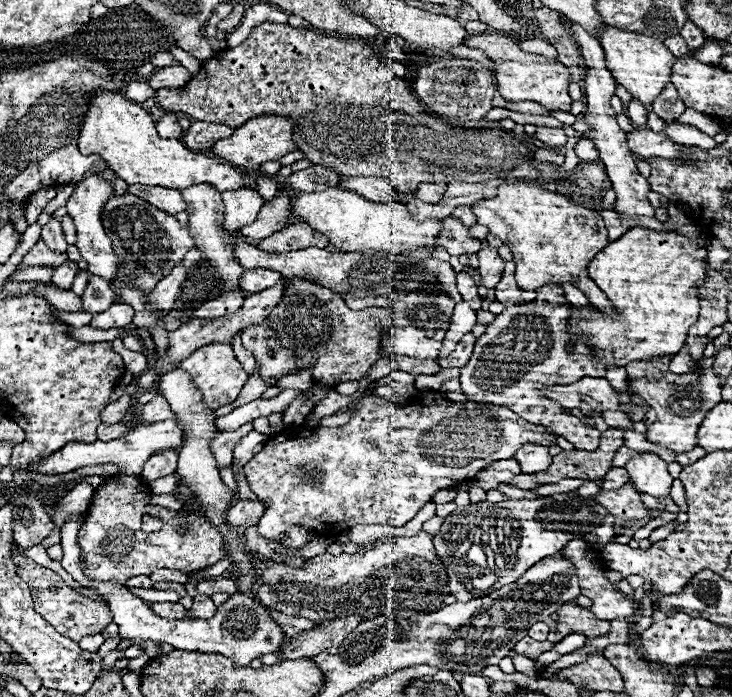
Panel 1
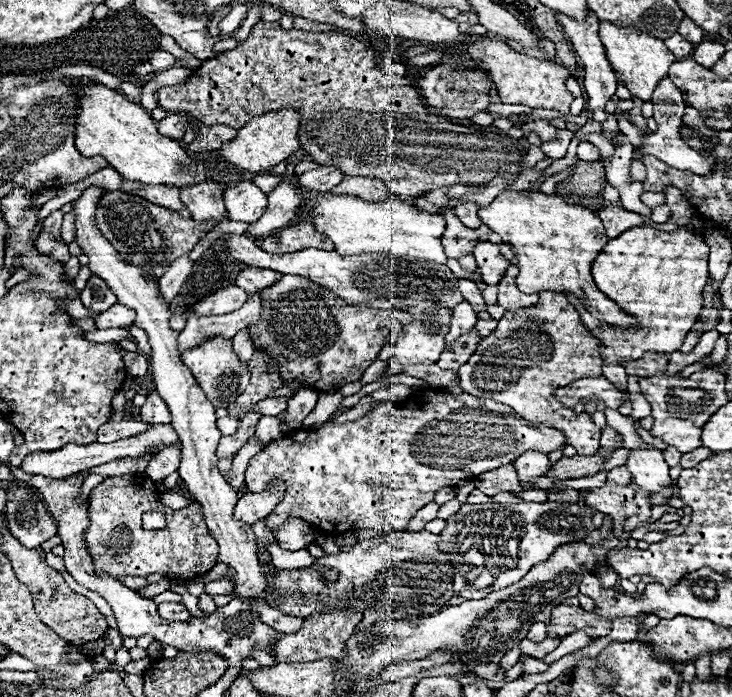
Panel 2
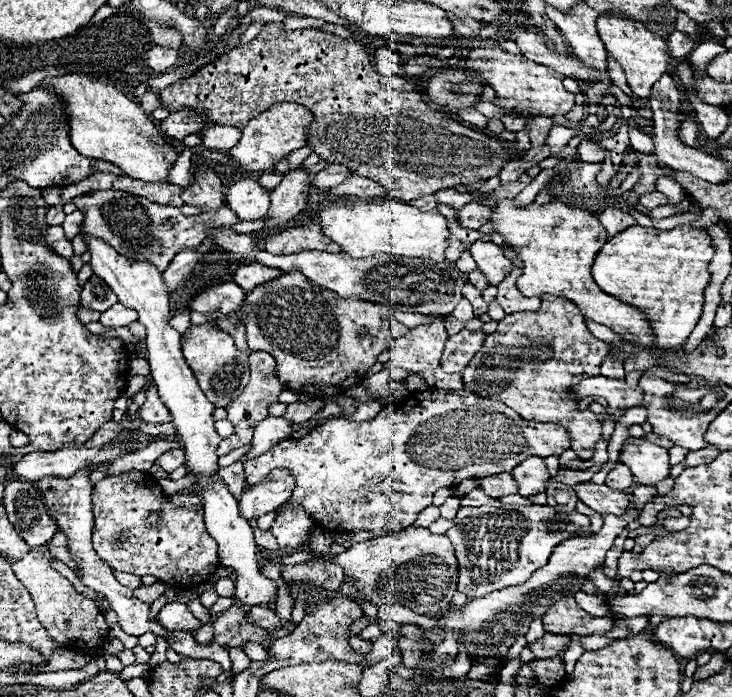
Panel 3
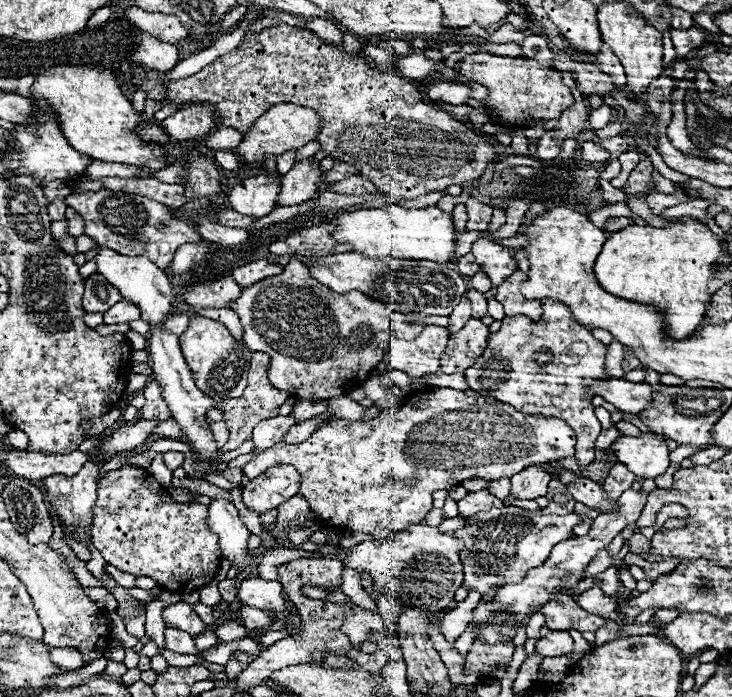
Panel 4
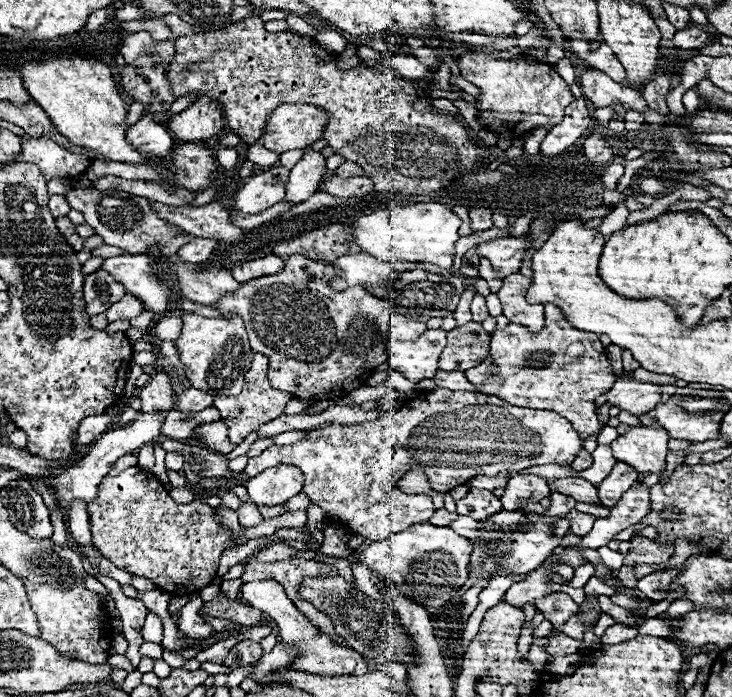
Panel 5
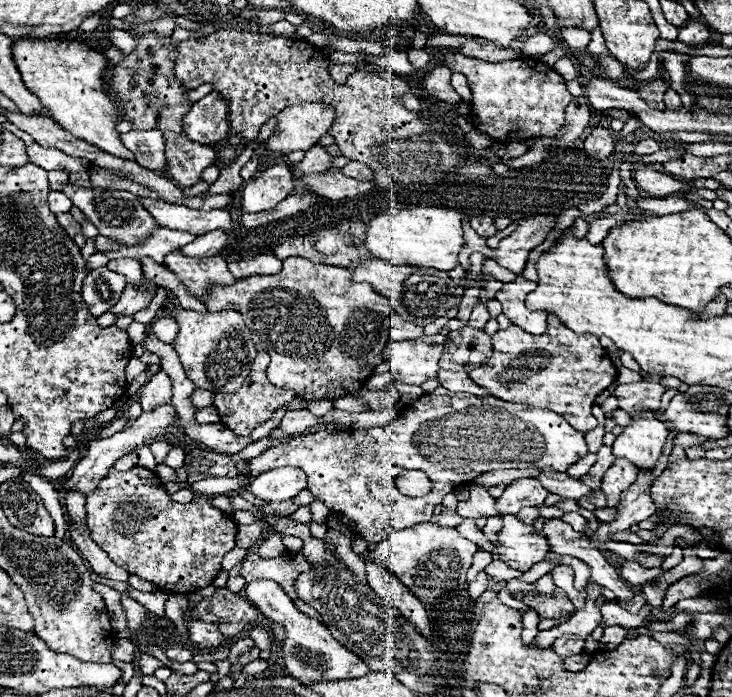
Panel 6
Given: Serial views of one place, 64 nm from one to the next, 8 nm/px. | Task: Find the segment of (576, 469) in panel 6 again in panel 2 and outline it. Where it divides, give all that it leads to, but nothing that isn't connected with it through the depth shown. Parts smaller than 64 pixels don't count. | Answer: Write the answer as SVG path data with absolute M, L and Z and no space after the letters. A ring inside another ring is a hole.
M540 292L540 302L532 308L508 312L498 320L498 328L482 338L468 364L458 370L460 386L478 396L508 404L520 418L558 428L580 456L592 456L600 448L600 428L592 416L576 414L554 398L556 388L568 386L582 376L602 374L602 344L582 324L578 310L560 292ZM600 350L600 354L592 352ZM556 366L556 368L554 368ZM556 370L556 372L554 372ZM556 374L556 376L554 376ZM570 374L570 382L568 382Z

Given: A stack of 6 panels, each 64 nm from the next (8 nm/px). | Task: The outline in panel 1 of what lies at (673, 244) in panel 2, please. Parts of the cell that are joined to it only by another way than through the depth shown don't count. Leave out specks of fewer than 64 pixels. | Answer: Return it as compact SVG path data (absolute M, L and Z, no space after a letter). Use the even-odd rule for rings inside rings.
M630 228L624 236L604 246L598 256L590 262L588 274L598 284L598 288L610 298L616 312L622 318L622 324L602 324L602 314L594 312L592 320L584 320L576 308L570 318L570 336L574 340L584 336L596 348L596 356L604 366L626 366L634 360L648 360L658 356L674 356L686 342L688 328L698 320L700 298L698 288L706 278L706 248L698 246L694 240L676 232L656 232L650 228Z

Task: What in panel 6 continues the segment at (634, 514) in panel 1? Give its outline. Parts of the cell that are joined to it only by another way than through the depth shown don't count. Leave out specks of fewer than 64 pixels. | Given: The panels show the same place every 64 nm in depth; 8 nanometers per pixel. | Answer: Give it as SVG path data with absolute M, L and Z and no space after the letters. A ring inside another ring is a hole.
M542 472L536 476L536 480L540 480L540 484L550 492L550 494L558 494L562 498L582 498L588 496L592 490L582 484L580 480L570 480L566 474L562 472Z

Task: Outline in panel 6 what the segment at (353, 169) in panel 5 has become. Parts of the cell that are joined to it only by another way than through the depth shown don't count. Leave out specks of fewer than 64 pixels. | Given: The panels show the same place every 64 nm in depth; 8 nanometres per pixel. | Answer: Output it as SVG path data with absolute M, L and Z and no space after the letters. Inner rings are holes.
M348 162L348 164L342 168L342 172L344 172L346 176L354 178L354 180L366 180L366 182L372 182L372 180L374 180L374 172L372 172L366 164L362 164L362 162Z

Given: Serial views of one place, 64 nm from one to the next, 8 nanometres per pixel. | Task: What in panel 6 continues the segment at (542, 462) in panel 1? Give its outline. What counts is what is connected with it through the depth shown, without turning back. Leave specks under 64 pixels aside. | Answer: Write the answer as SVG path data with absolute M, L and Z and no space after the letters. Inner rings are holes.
M520 478L496 498L496 508L500 516L518 514L524 506L542 506L548 492L538 484L536 478Z

